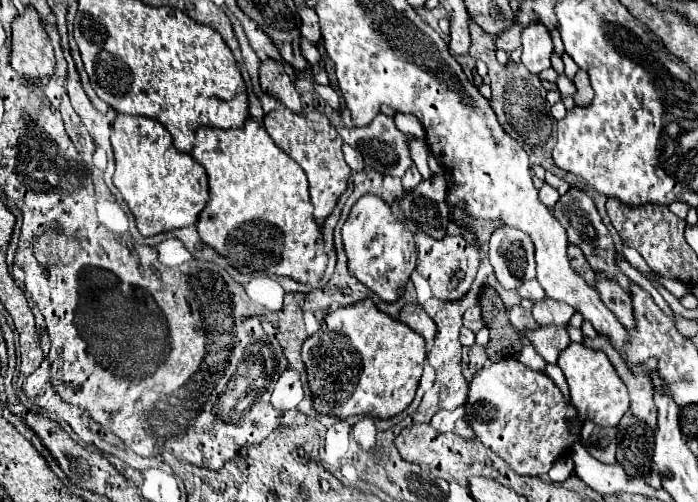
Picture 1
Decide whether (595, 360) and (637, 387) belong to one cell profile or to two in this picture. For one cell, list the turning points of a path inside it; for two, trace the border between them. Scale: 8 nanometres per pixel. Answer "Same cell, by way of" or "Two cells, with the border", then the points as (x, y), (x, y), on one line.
Two cells, with the border (583, 344), (586, 347), (604, 351), (607, 355), (619, 378), (626, 384), (629, 393), (629, 412)

